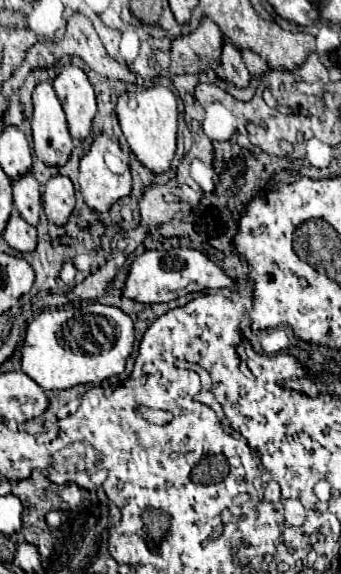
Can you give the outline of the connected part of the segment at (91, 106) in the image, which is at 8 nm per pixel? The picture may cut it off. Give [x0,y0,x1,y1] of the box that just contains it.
[52,63,96,141]

